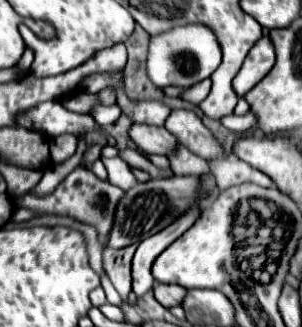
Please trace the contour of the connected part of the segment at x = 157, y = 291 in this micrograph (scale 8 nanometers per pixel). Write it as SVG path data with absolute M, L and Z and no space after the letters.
M156 284L154 286L154 298L164 306L164 308L172 308L176 304L180 304L186 296L186 290L182 286L174 286L174 284Z

